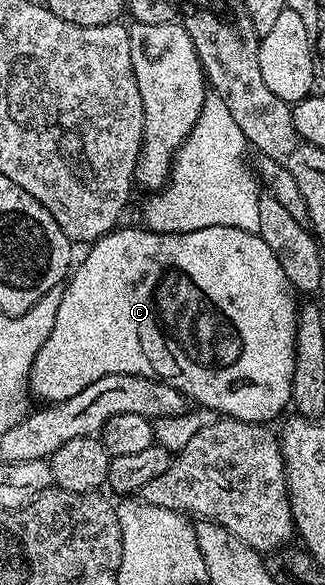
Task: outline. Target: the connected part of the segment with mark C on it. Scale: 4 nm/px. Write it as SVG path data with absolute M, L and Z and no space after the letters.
M117 227L111 233L107 233L104 237L99 237L96 241L91 242L88 254L84 258L79 258L78 264L71 270L70 276L64 285L64 294L62 295L62 303L58 303L58 319L54 319L54 327L50 327L50 335L46 339L46 343L42 343L42 351L38 351L38 355L32 364L32 370L28 376L28 388L33 398L41 397L41 402L55 403L57 401L65 401L73 395L78 395L78 391L86 391L86 387L90 387L90 383L98 383L98 379L102 379L102 375L118 375L125 373L126 375L142 375L146 379L154 379L166 383L170 387L174 387L178 391L182 391L182 395L191 399L197 406L213 409L218 415L233 421L251 421L253 423L272 423L272 420L283 411L289 408L292 399L292 376L294 375L294 355L296 354L296 311L298 308L298 297L294 292L291 283L286 279L286 271L282 271L282 266L278 264L278 259L274 259L274 251L270 251L270 247L266 247L266 243L260 237L260 234L250 231L242 231L238 227L202 227L198 231L186 231L185 233L155 233L153 229L147 227L139 227L140 229L124 229L125 227Z

